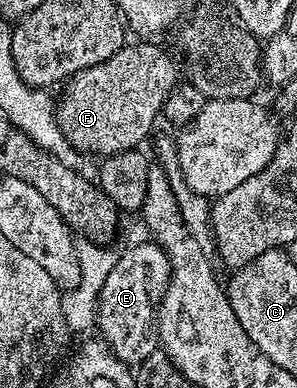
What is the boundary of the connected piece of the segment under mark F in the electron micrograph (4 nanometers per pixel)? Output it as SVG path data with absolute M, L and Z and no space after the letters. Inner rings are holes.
M134 41L122 46L116 56L108 56L104 64L76 72L61 87L62 95L56 98L58 126L76 150L105 156L139 149L154 121L159 121L169 94L179 87L179 59L157 46L157 41Z

